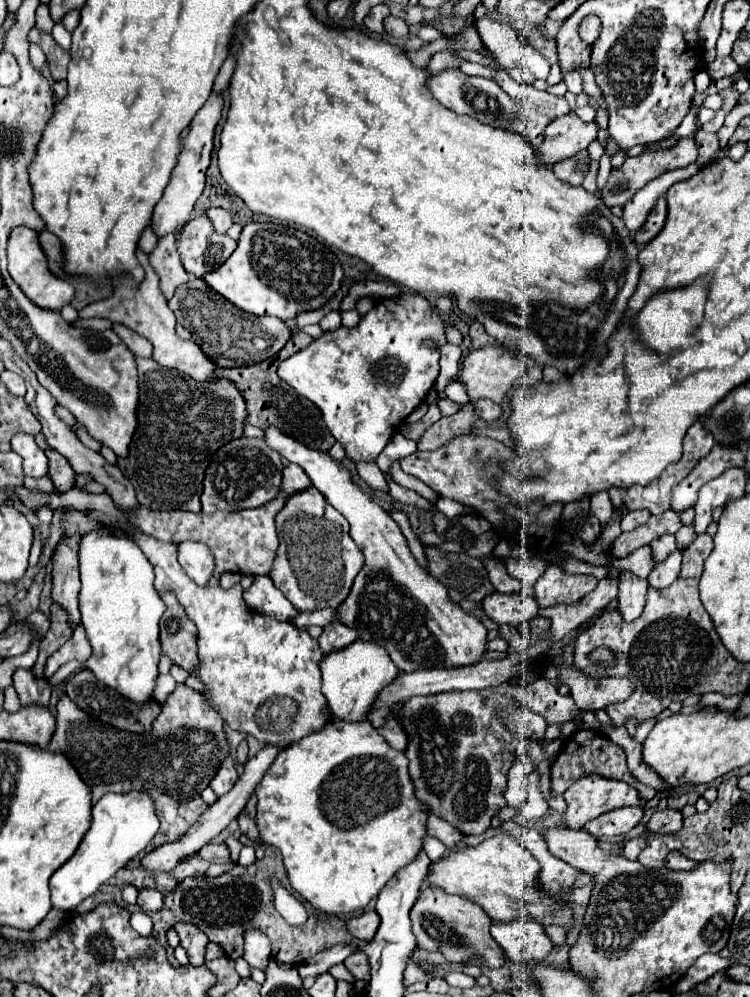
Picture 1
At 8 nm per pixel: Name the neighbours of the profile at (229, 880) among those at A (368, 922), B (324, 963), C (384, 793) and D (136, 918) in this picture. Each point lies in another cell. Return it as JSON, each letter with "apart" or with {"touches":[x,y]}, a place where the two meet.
{"A":{"touches":[352,934]},"B":{"touches":[327,949]},"C":{"touches":[280,853]},"D":{"touches":[152,923]}}

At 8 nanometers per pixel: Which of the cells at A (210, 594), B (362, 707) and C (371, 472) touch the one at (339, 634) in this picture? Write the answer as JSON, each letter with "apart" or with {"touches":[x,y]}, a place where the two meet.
{"A":{"touches":[319,647]},"B":{"touches":[342,648]},"C":"apart"}

